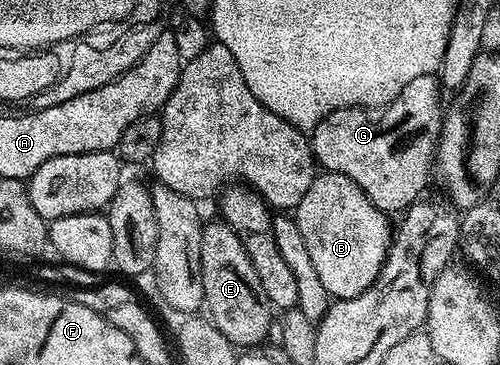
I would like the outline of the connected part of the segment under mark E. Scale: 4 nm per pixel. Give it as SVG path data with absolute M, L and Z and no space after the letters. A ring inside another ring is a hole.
M207 221L203 225L202 235L200 236L200 272L204 284L204 296L202 297L204 310L213 326L220 328L220 332L224 332L226 339L235 348L254 348L257 347L254 346L257 342L263 341L262 343L265 343L267 341L272 329L272 323L270 323L272 307L266 295L262 292L260 276L256 272L240 236L226 221L217 221Z

